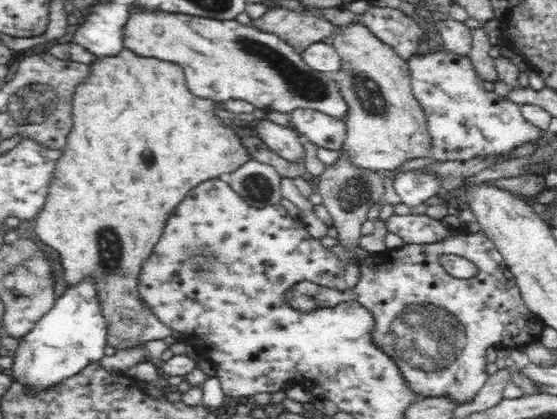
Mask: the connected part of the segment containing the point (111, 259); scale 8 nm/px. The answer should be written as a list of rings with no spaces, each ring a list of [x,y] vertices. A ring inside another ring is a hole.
[[[123,49],[116,57],[101,57],[94,61],[86,81],[82,81],[75,87],[72,102],[71,111],[74,124],[67,135],[66,145],[56,163],[46,203],[31,227],[34,228],[34,233],[38,236],[38,240],[42,241],[42,244],[50,246],[50,249],[54,249],[54,252],[58,253],[60,264],[62,264],[62,273],[59,275],[62,276],[63,291],[74,286],[74,281],[85,280],[86,273],[98,273],[98,281],[102,281],[102,316],[106,320],[106,333],[108,333],[106,345],[116,350],[123,350],[143,346],[147,341],[166,339],[169,335],[174,335],[174,330],[168,328],[154,315],[154,312],[142,301],[138,292],[139,273],[143,263],[150,258],[156,242],[163,234],[167,219],[173,209],[186,197],[186,194],[203,181],[218,179],[222,174],[232,173],[250,160],[250,154],[242,146],[237,128],[222,125],[221,119],[214,115],[214,110],[218,108],[219,104],[210,98],[194,96],[186,87],[186,78],[180,66],[169,61],[143,58],[129,49]]]

